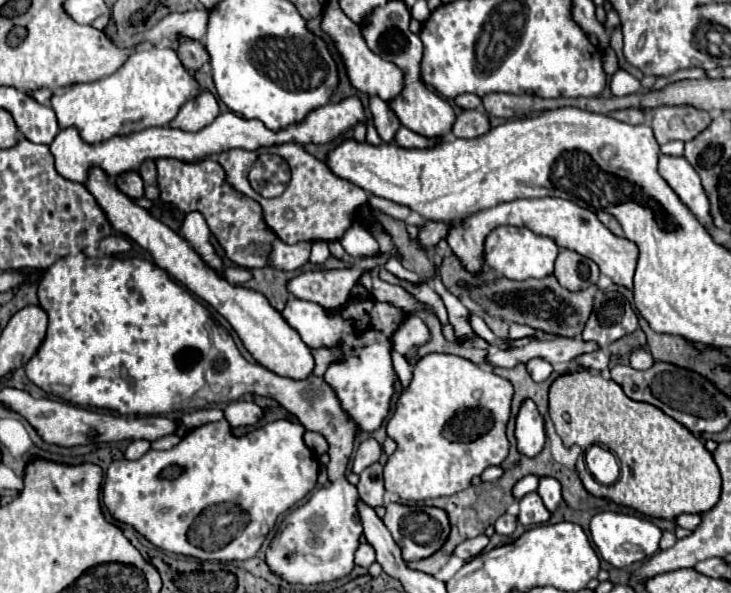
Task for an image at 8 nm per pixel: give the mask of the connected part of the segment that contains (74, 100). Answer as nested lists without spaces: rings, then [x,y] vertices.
[[[153,46],[149,50],[133,50],[125,64],[111,76],[89,84],[73,84],[65,94],[55,94],[51,98],[51,108],[61,128],[73,126],[85,142],[99,144],[115,134],[131,134],[149,126],[167,126],[177,116],[179,108],[199,92],[199,82],[187,72],[175,48]]]

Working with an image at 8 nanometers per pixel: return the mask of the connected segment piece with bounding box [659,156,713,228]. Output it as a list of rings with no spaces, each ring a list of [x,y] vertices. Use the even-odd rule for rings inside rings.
[[[661,156],[659,158],[659,174],[671,186],[671,190],[679,196],[679,200],[695,214],[695,218],[705,228],[711,228],[713,226],[711,204],[701,186],[701,178],[693,170],[693,166],[685,158]]]

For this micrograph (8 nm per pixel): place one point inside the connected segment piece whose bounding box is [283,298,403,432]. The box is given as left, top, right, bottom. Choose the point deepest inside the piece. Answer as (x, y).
(364, 383)

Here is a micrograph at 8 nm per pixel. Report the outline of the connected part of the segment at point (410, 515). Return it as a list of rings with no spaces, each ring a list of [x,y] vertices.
[[[389,502],[385,506],[385,526],[389,528],[389,532],[393,534],[395,542],[401,546],[403,550],[403,560],[411,562],[411,560],[423,560],[433,556],[437,550],[441,550],[441,546],[445,544],[445,540],[449,538],[449,516],[445,510],[435,508],[435,506],[405,506],[399,502]]]

